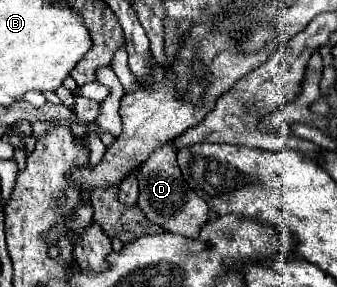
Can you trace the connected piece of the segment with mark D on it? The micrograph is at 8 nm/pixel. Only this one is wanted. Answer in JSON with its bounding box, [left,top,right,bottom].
[138,141,208,239]

